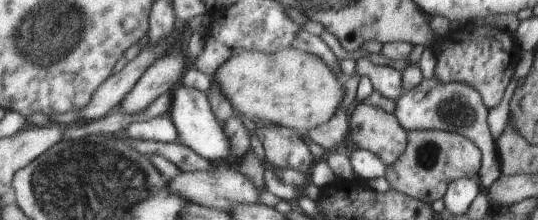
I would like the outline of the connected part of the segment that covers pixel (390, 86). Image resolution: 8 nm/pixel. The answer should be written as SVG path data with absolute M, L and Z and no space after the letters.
M361 57L356 60L354 73L369 77L373 89L379 91L387 99L397 101L405 92L402 72L388 65L371 64L369 57Z

